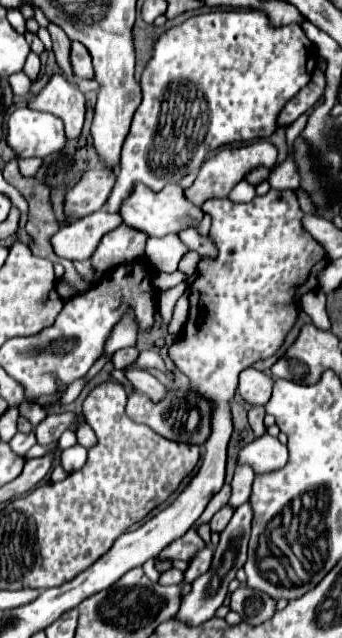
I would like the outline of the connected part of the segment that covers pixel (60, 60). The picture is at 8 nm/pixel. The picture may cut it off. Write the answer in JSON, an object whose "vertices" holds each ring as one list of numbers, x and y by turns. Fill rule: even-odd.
{"vertices":[[49,24,49,34,53,38,53,52,57,56,57,64,61,66,63,74,67,76,69,82,75,82,77,78,73,76,73,70,71,70,71,64,69,64,69,48,71,48,71,40,67,38,67,34,63,32,63,28,59,28,57,24]]}

